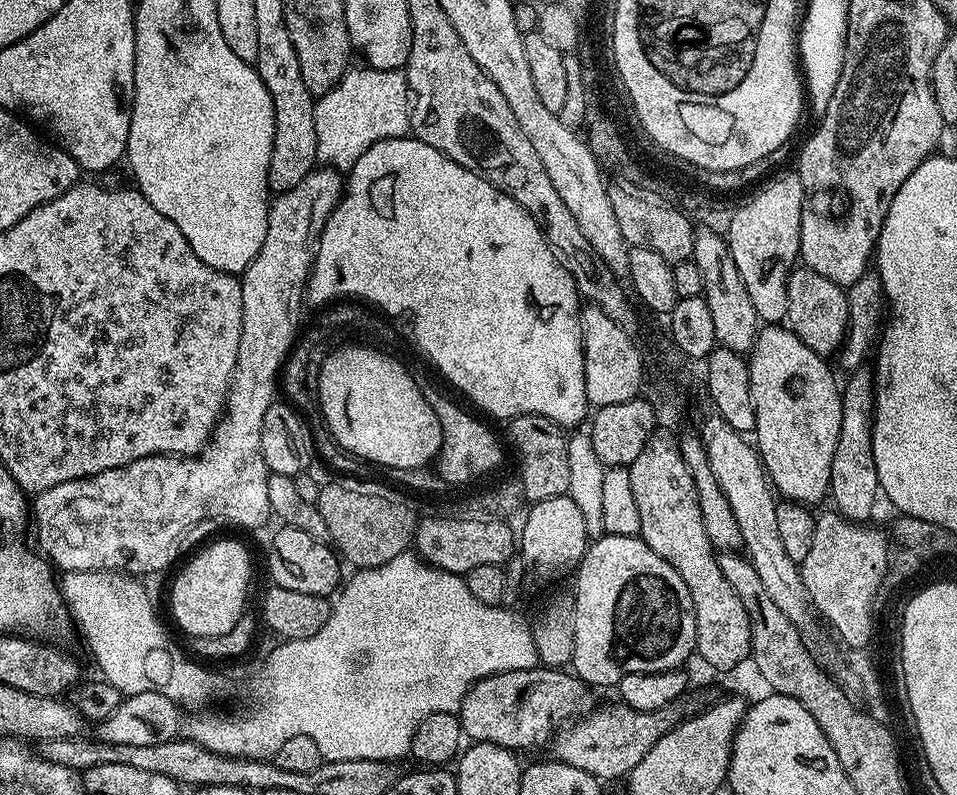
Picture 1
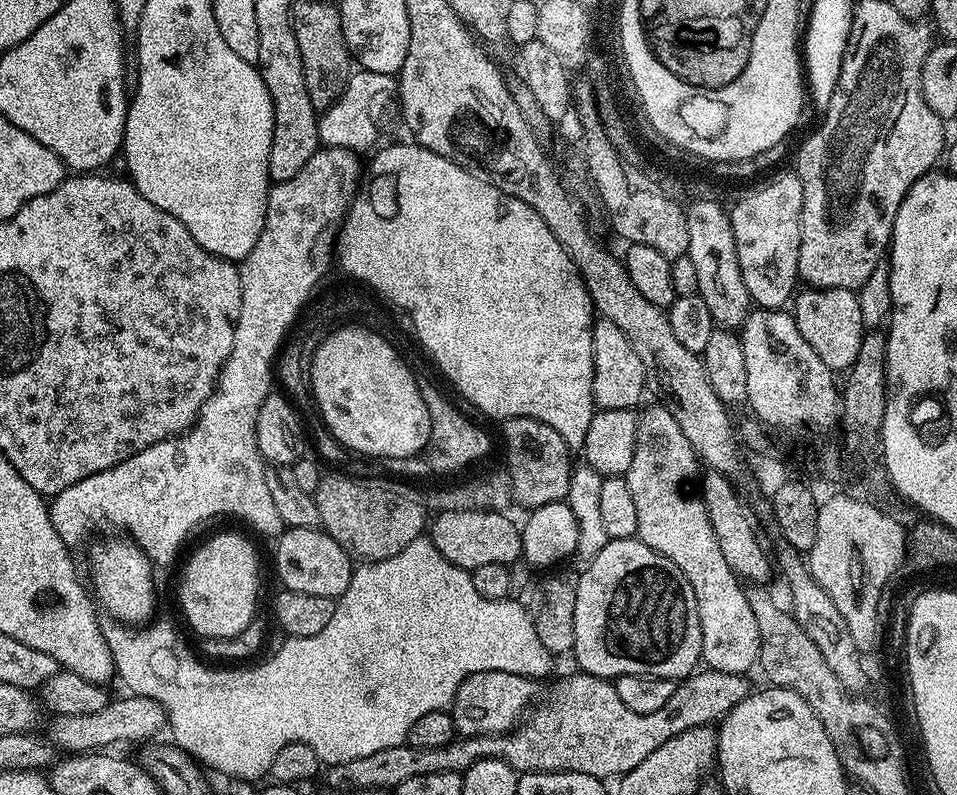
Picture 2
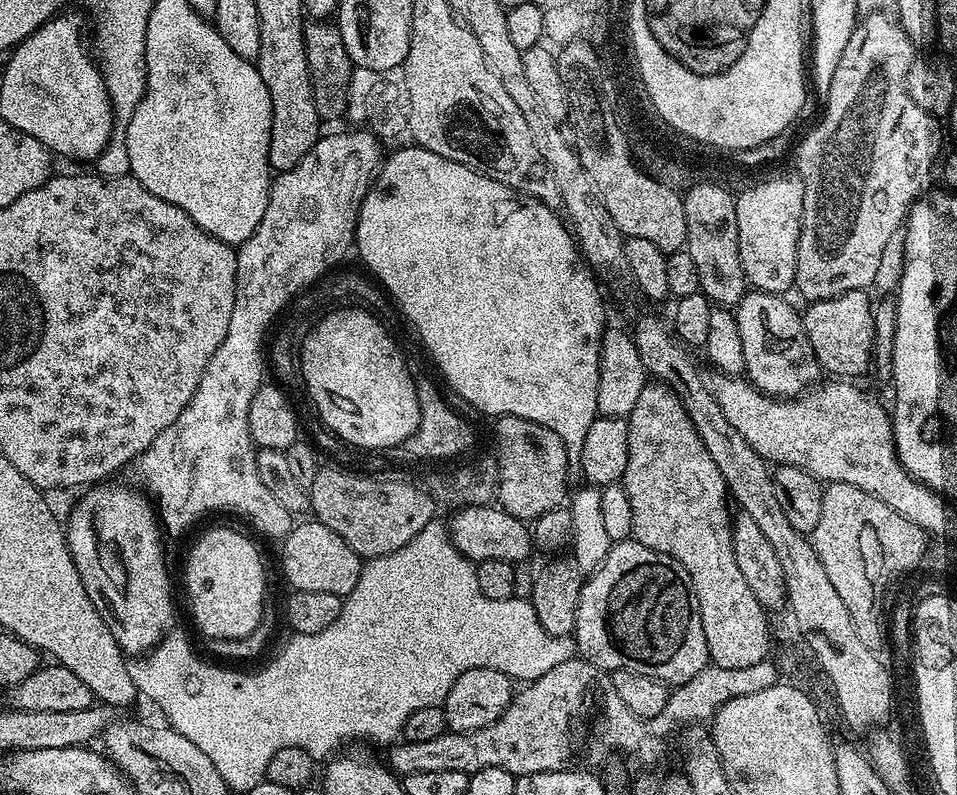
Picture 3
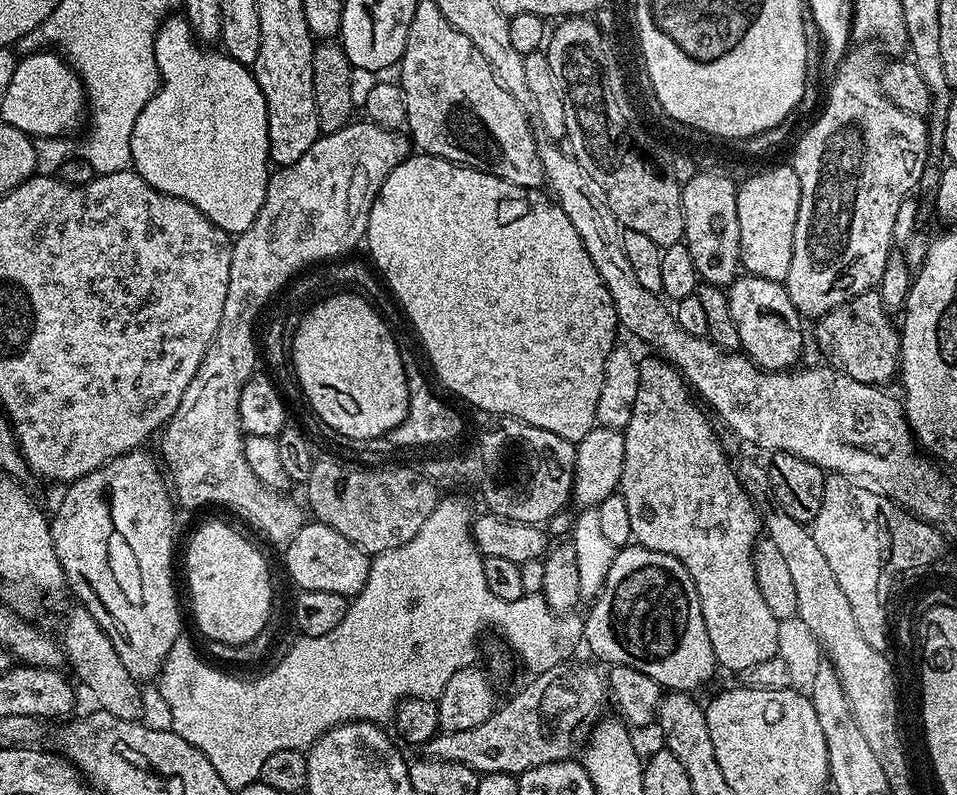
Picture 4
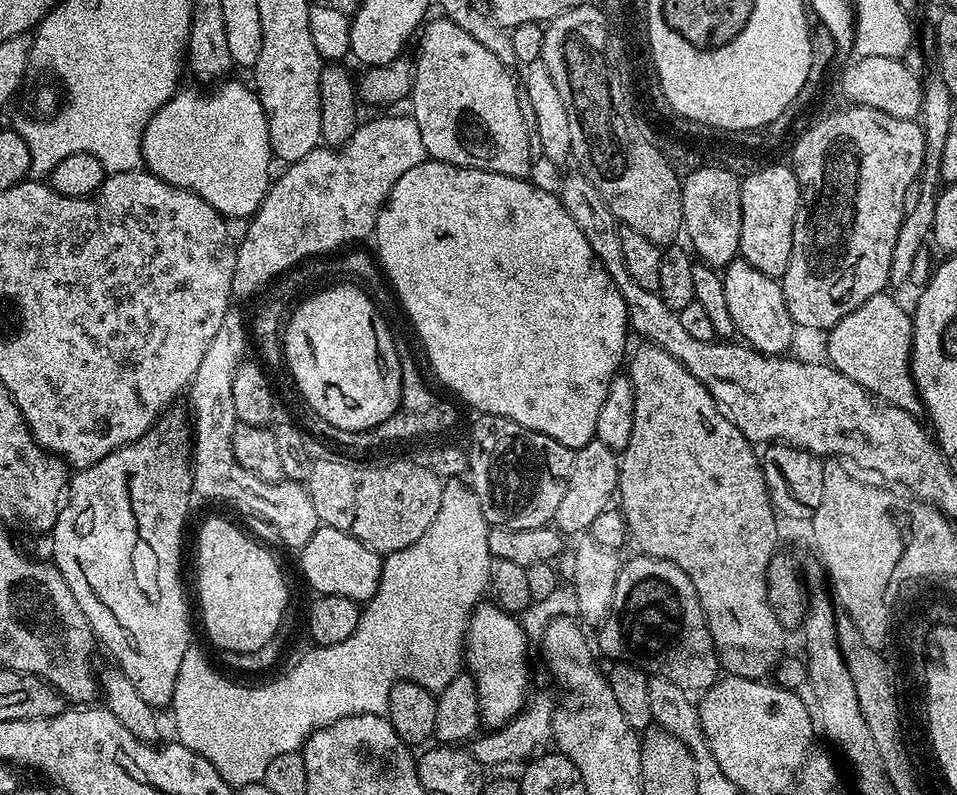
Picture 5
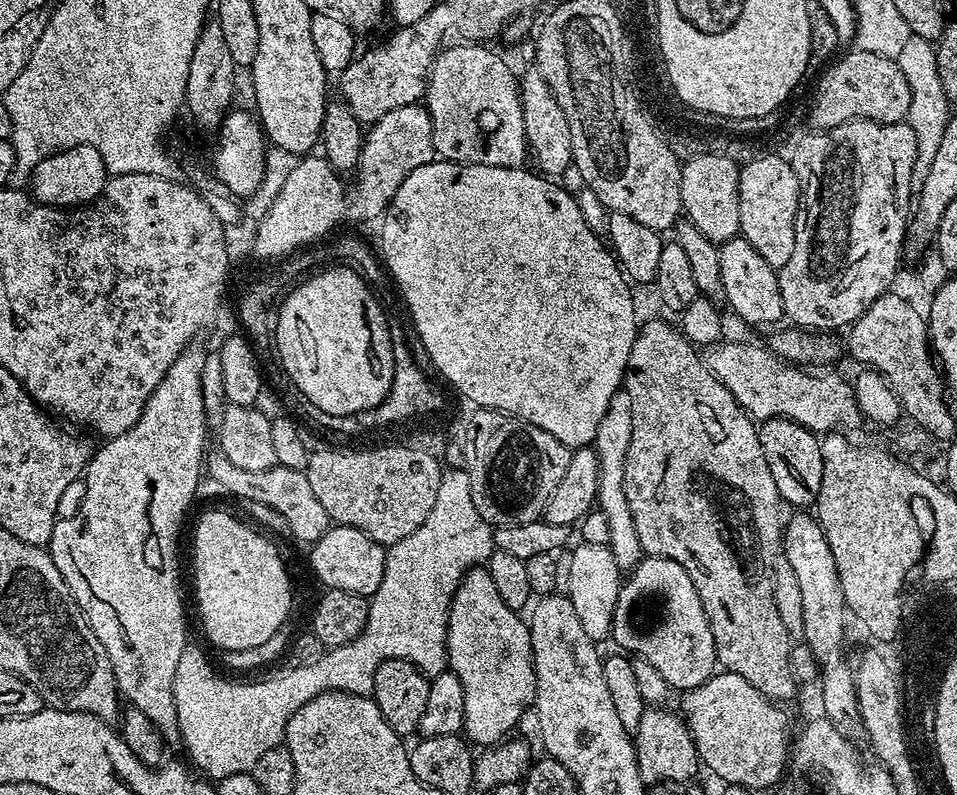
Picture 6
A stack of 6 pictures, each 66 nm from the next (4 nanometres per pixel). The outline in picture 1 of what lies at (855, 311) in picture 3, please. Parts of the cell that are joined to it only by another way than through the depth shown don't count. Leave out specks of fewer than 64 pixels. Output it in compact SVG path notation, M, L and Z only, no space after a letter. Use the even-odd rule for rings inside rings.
M797 266L793 268L786 286L786 302L788 303L787 327L810 350L814 350L825 358L839 353L846 335L848 322L848 293L840 285L830 282L830 278L822 278L814 270Z

